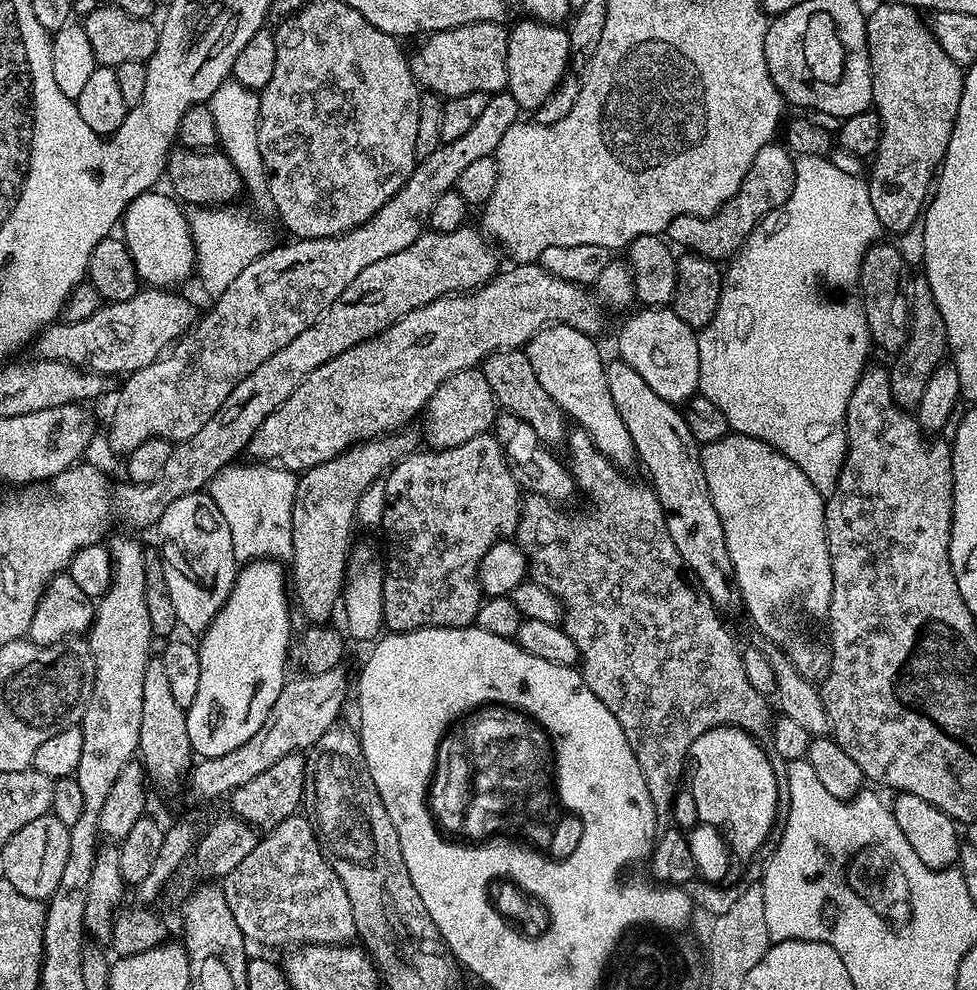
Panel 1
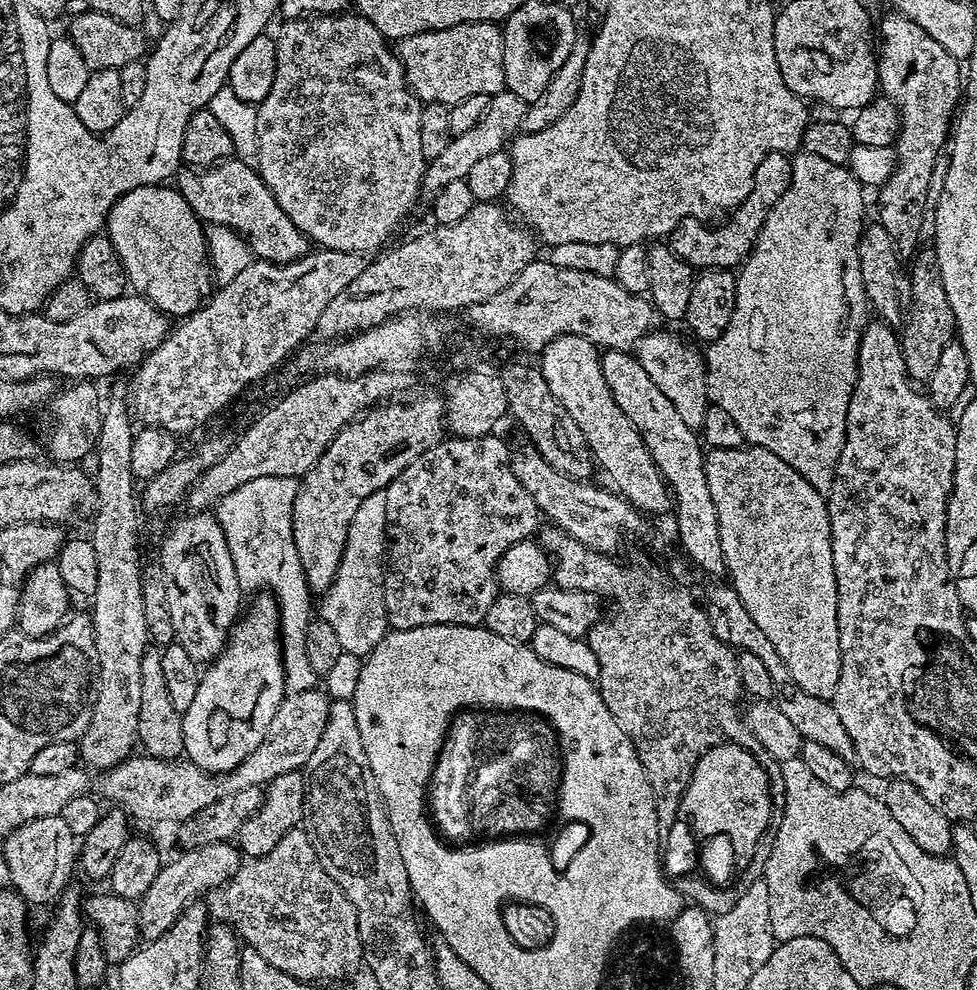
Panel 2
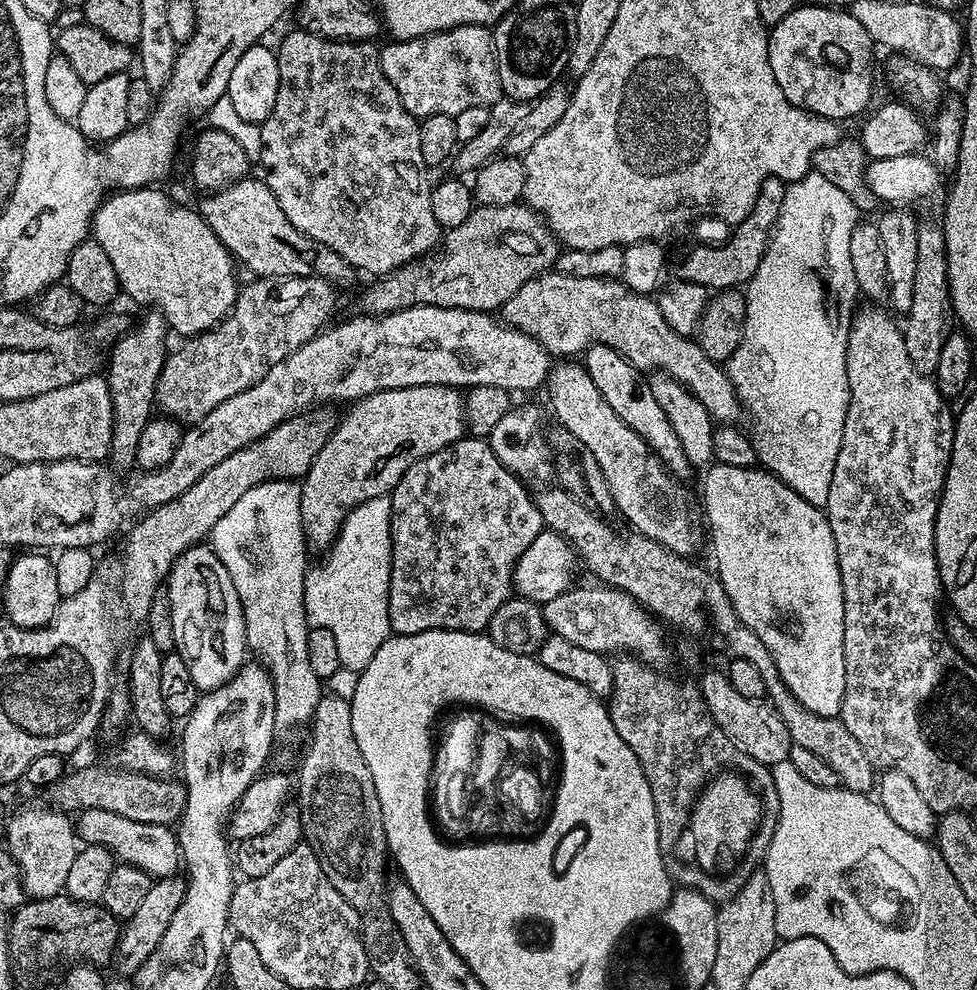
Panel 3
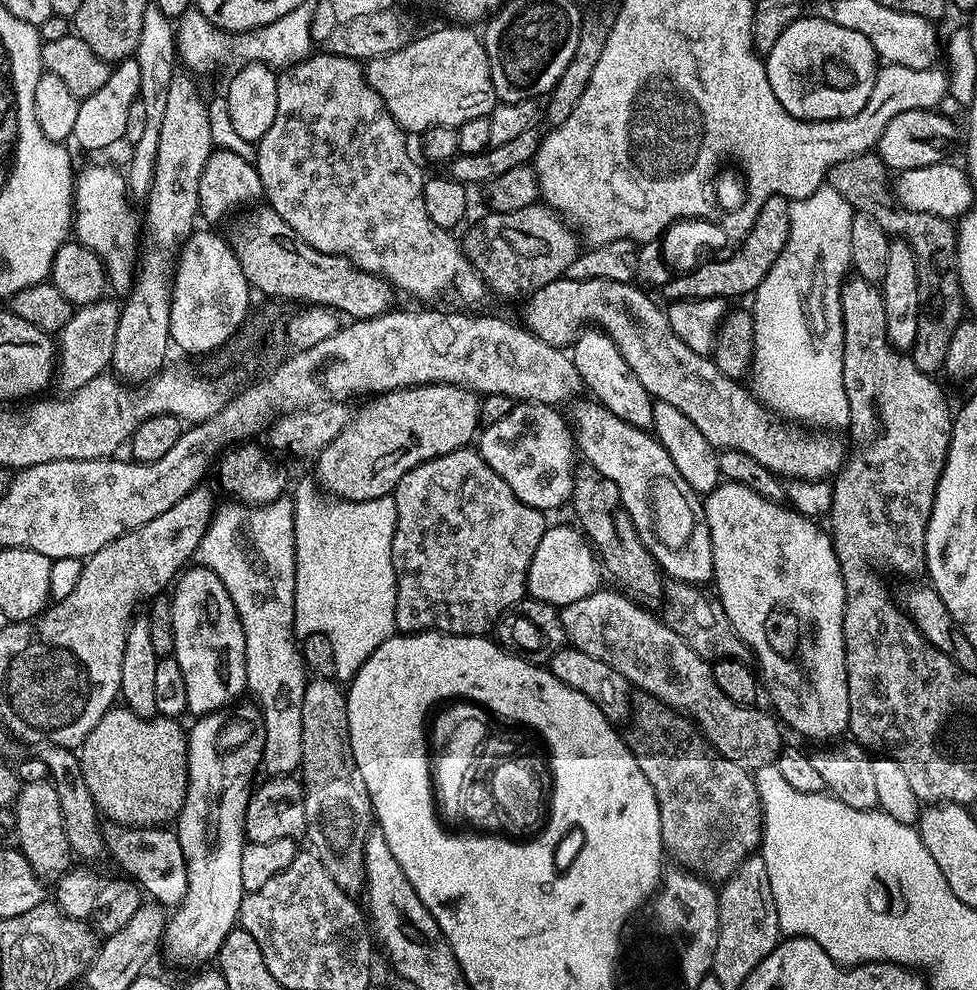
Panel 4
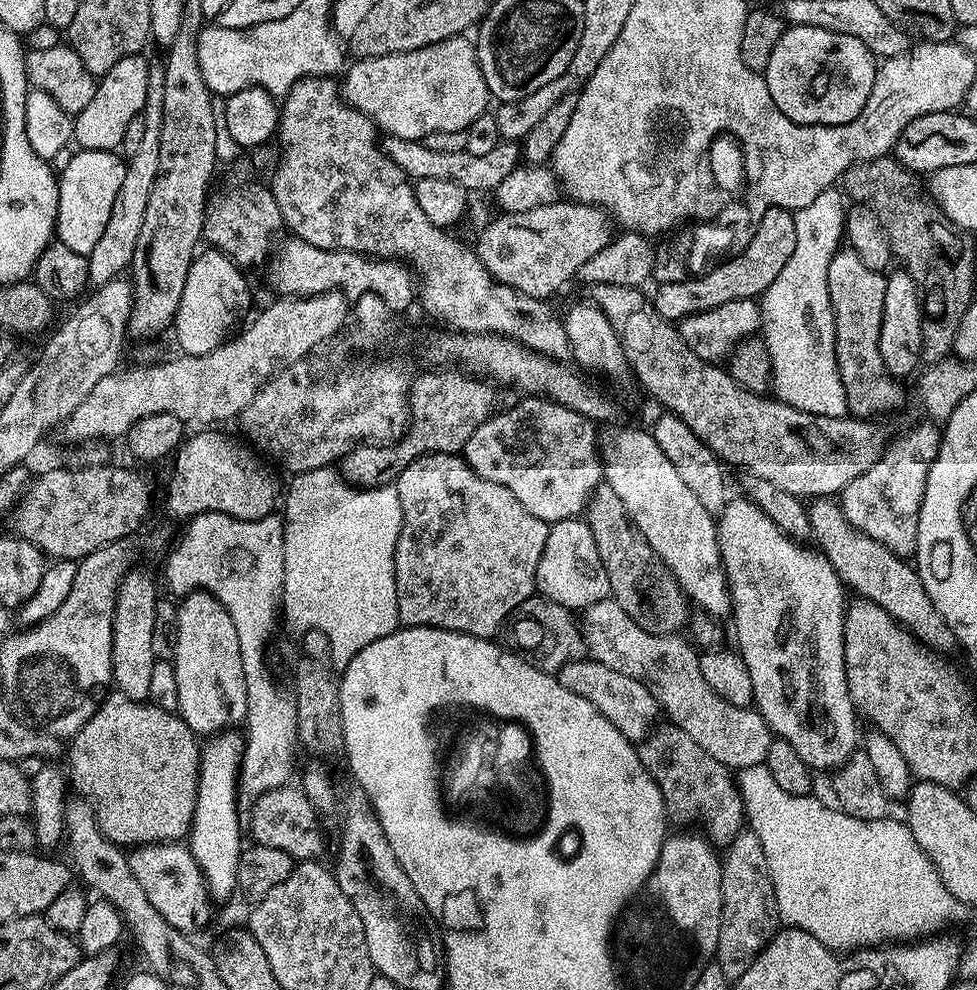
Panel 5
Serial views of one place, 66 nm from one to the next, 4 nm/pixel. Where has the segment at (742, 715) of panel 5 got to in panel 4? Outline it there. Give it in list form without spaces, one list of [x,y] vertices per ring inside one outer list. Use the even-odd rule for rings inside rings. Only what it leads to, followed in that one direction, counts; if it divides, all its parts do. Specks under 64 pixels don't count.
[[[601,588],[594,594],[578,599],[577,602],[568,603],[559,611],[567,641],[584,654],[606,662],[616,673],[626,677],[633,687],[638,686],[646,690],[645,693],[653,699],[661,700],[668,707],[683,712],[721,756],[750,770],[775,763],[784,747],[779,721],[770,712],[768,714],[758,706],[743,705],[728,698],[714,680],[712,664],[709,661],[691,650],[686,640],[671,630],[663,619],[644,610],[645,607],[627,593],[613,589]]]

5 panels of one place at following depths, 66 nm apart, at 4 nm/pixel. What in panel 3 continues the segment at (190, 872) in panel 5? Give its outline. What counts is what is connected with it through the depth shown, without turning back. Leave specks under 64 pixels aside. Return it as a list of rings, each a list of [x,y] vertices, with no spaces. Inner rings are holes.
[[[86,808],[75,817],[74,827],[77,837],[85,845],[101,844],[104,848],[113,850],[124,848],[123,861],[142,869],[153,878],[177,875],[178,869],[181,867],[182,857],[178,836],[169,825],[155,825],[154,822],[134,822],[133,819],[111,813],[110,810]]]

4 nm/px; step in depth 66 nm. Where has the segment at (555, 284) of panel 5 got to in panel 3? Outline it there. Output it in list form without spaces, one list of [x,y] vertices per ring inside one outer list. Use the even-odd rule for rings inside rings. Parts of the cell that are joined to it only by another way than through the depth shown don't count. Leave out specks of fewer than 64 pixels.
[[[517,202],[506,206],[476,206],[462,226],[454,226],[443,233],[442,243],[431,254],[421,256],[411,264],[403,264],[386,276],[373,279],[373,284],[360,296],[360,304],[364,307],[361,309],[370,316],[385,316],[388,312],[406,310],[419,304],[433,304],[439,308],[465,308],[471,312],[492,314],[503,309],[504,304],[518,294],[526,282],[530,282],[530,278],[549,271],[561,251],[561,245],[544,218],[527,204]]]

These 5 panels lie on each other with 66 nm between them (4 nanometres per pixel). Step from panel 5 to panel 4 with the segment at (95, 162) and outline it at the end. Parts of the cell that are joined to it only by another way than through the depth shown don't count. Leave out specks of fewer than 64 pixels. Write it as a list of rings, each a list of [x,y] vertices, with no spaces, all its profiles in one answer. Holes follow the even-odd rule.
[[[102,165],[79,169],[74,180],[74,240],[99,254],[108,271],[111,291],[127,294],[134,285],[134,269],[138,264],[138,241],[142,236],[142,220],[128,205],[129,193],[125,185],[108,177]]]

